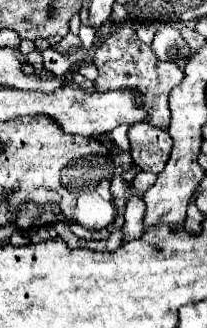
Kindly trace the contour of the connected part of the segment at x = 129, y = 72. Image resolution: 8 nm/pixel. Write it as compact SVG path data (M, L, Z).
M122 25L114 33L104 39L96 53L94 53L94 65L98 67L98 79L96 79L96 91L110 91L110 89L136 89L144 97L144 109L148 111L148 121L160 129L166 129L170 123L170 109L168 109L168 95L170 91L180 85L184 79L184 73L176 63L164 63L158 57L154 57L152 49L142 43L132 29L132 25Z

